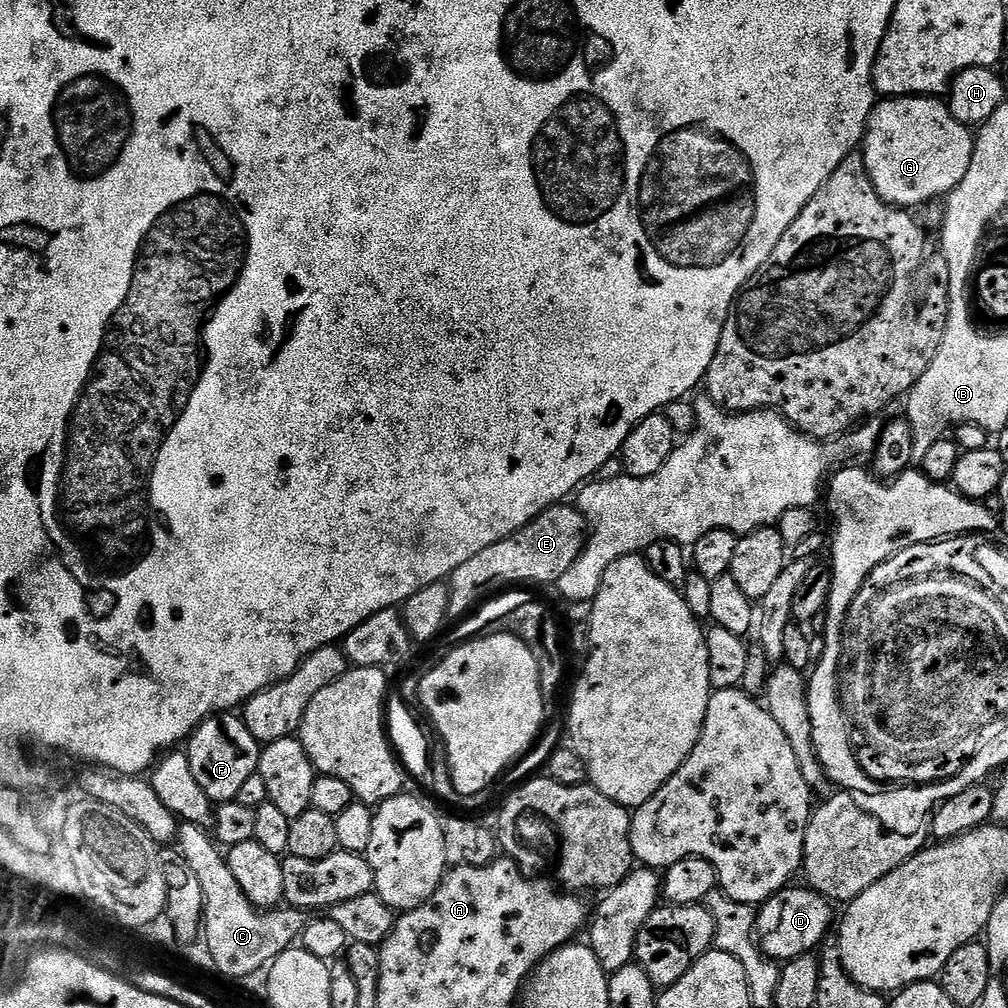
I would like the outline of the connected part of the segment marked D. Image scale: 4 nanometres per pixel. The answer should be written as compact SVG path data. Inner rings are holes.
M789 886L781 892L774 893L765 904L759 905L756 913L754 935L760 951L770 960L787 962L815 953L833 927L833 901L810 887L796 887Z

